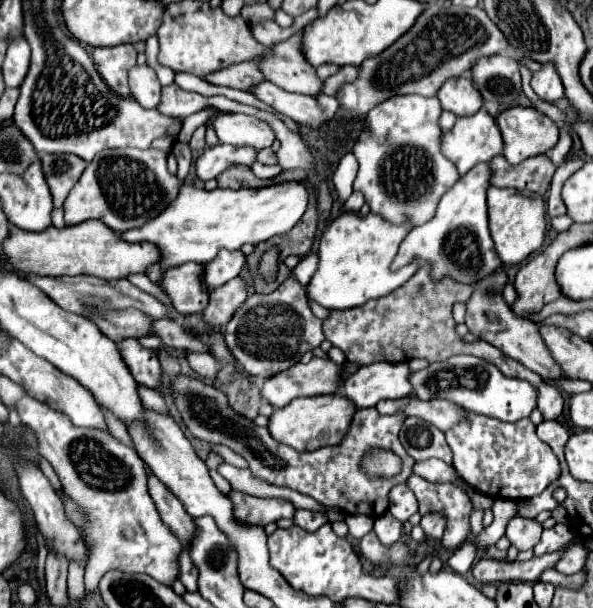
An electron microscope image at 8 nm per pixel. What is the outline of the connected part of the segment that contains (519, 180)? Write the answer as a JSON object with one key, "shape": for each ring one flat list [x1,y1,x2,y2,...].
{"shape":[[540,154,512,166,504,156,494,156,492,166,492,186,496,188,516,188,536,192,540,196,550,188,550,180,556,172,556,166,548,156]]}

